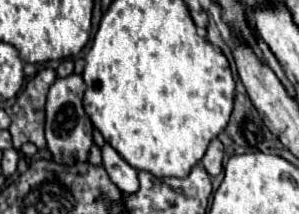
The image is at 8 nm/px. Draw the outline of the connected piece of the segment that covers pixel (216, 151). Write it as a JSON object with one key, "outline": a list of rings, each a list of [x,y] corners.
{"outline":[[[212,139],[212,143],[208,145],[208,151],[202,159],[202,163],[210,175],[218,175],[222,171],[222,157],[224,157],[222,143],[218,139]]]}

